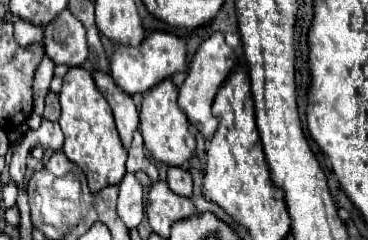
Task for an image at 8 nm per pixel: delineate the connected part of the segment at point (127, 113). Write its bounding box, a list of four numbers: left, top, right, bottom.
[94,72,138,150]

